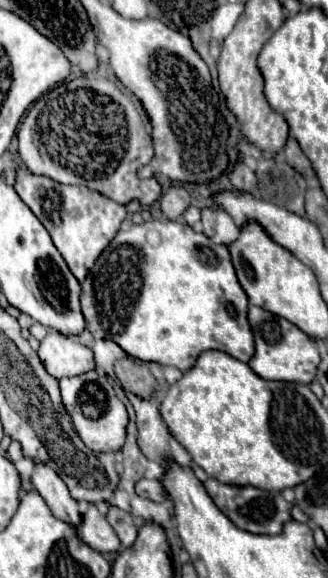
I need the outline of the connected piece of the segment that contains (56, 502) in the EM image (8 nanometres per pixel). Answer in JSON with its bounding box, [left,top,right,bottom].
[30,463,82,525]

